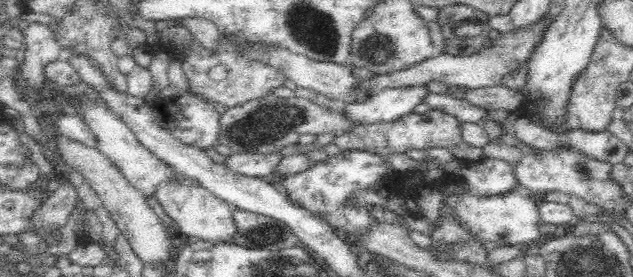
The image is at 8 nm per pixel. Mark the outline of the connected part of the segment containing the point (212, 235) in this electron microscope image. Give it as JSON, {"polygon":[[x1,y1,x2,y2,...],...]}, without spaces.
{"polygon":[[179,178,169,186,159,187,156,191,156,199,180,231,195,240,234,244,236,235,240,233,232,214,233,207,198,183,194,184]]}

